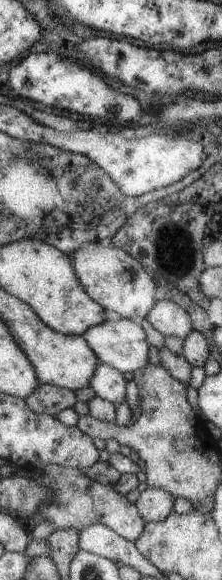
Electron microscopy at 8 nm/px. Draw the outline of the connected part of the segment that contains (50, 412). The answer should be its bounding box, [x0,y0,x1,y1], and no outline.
[23,383,78,417]

